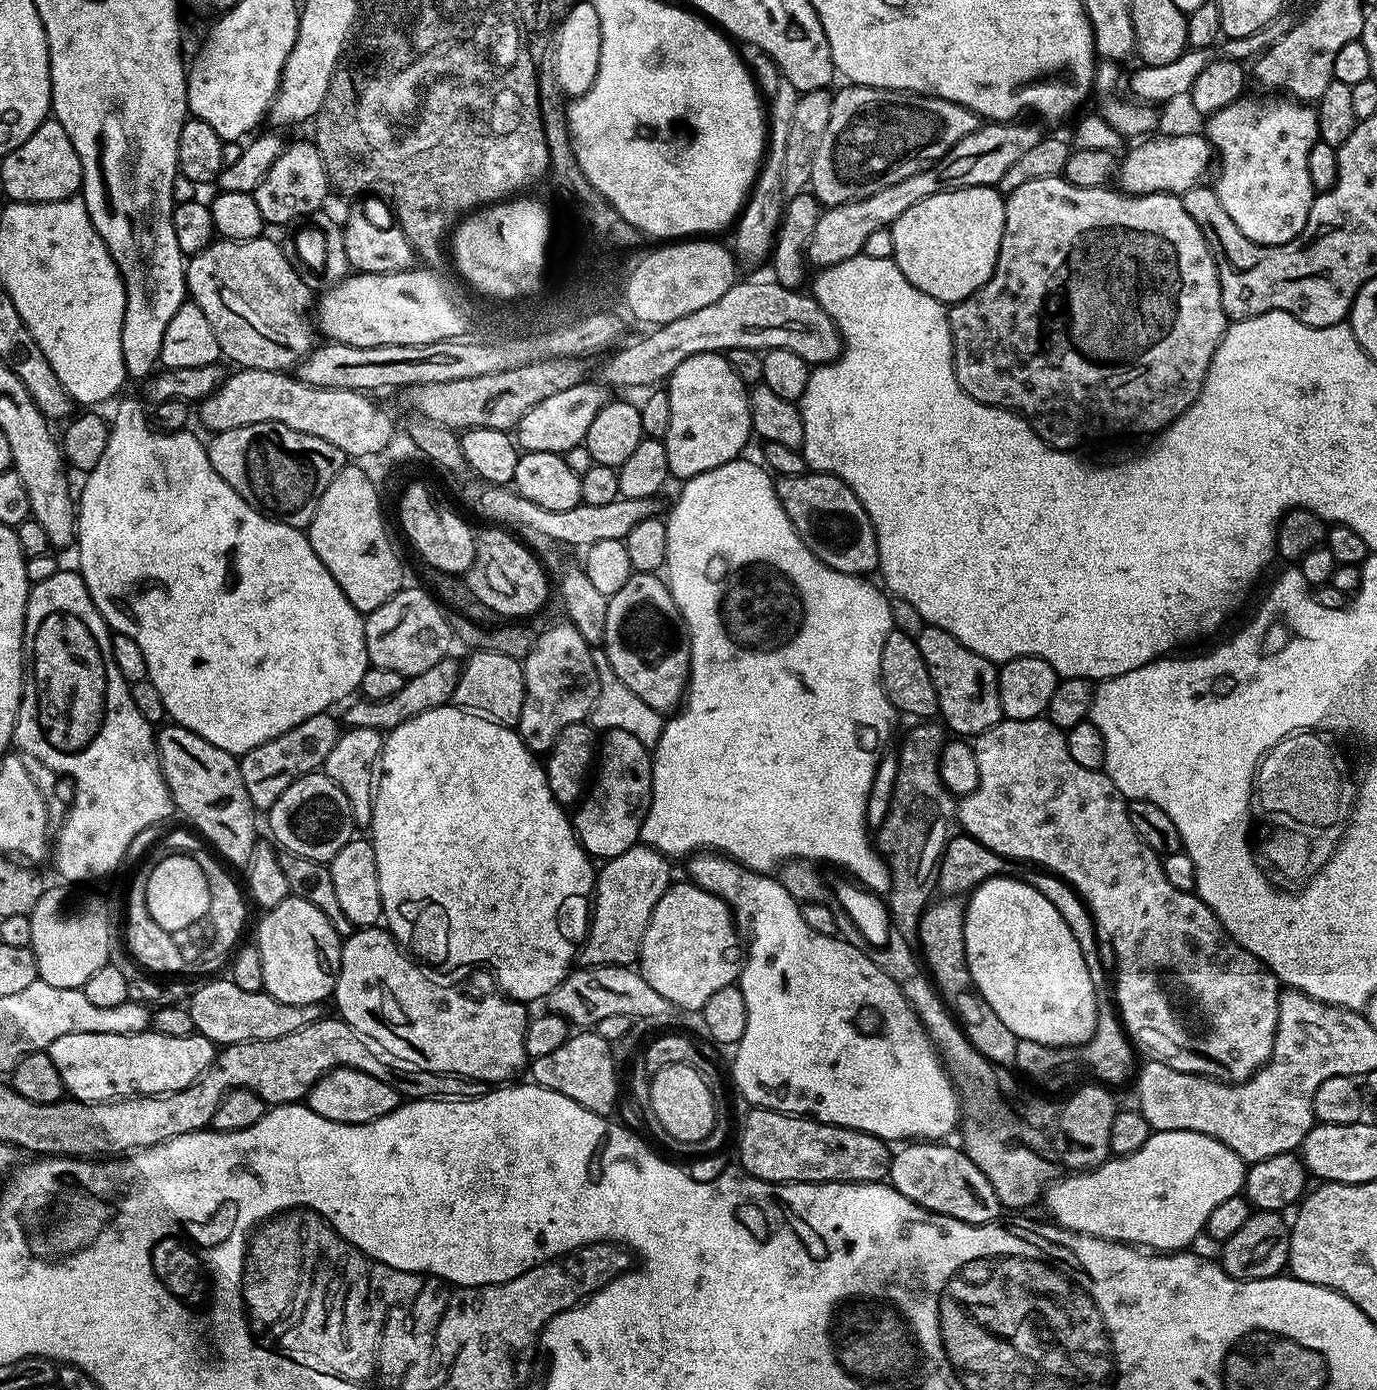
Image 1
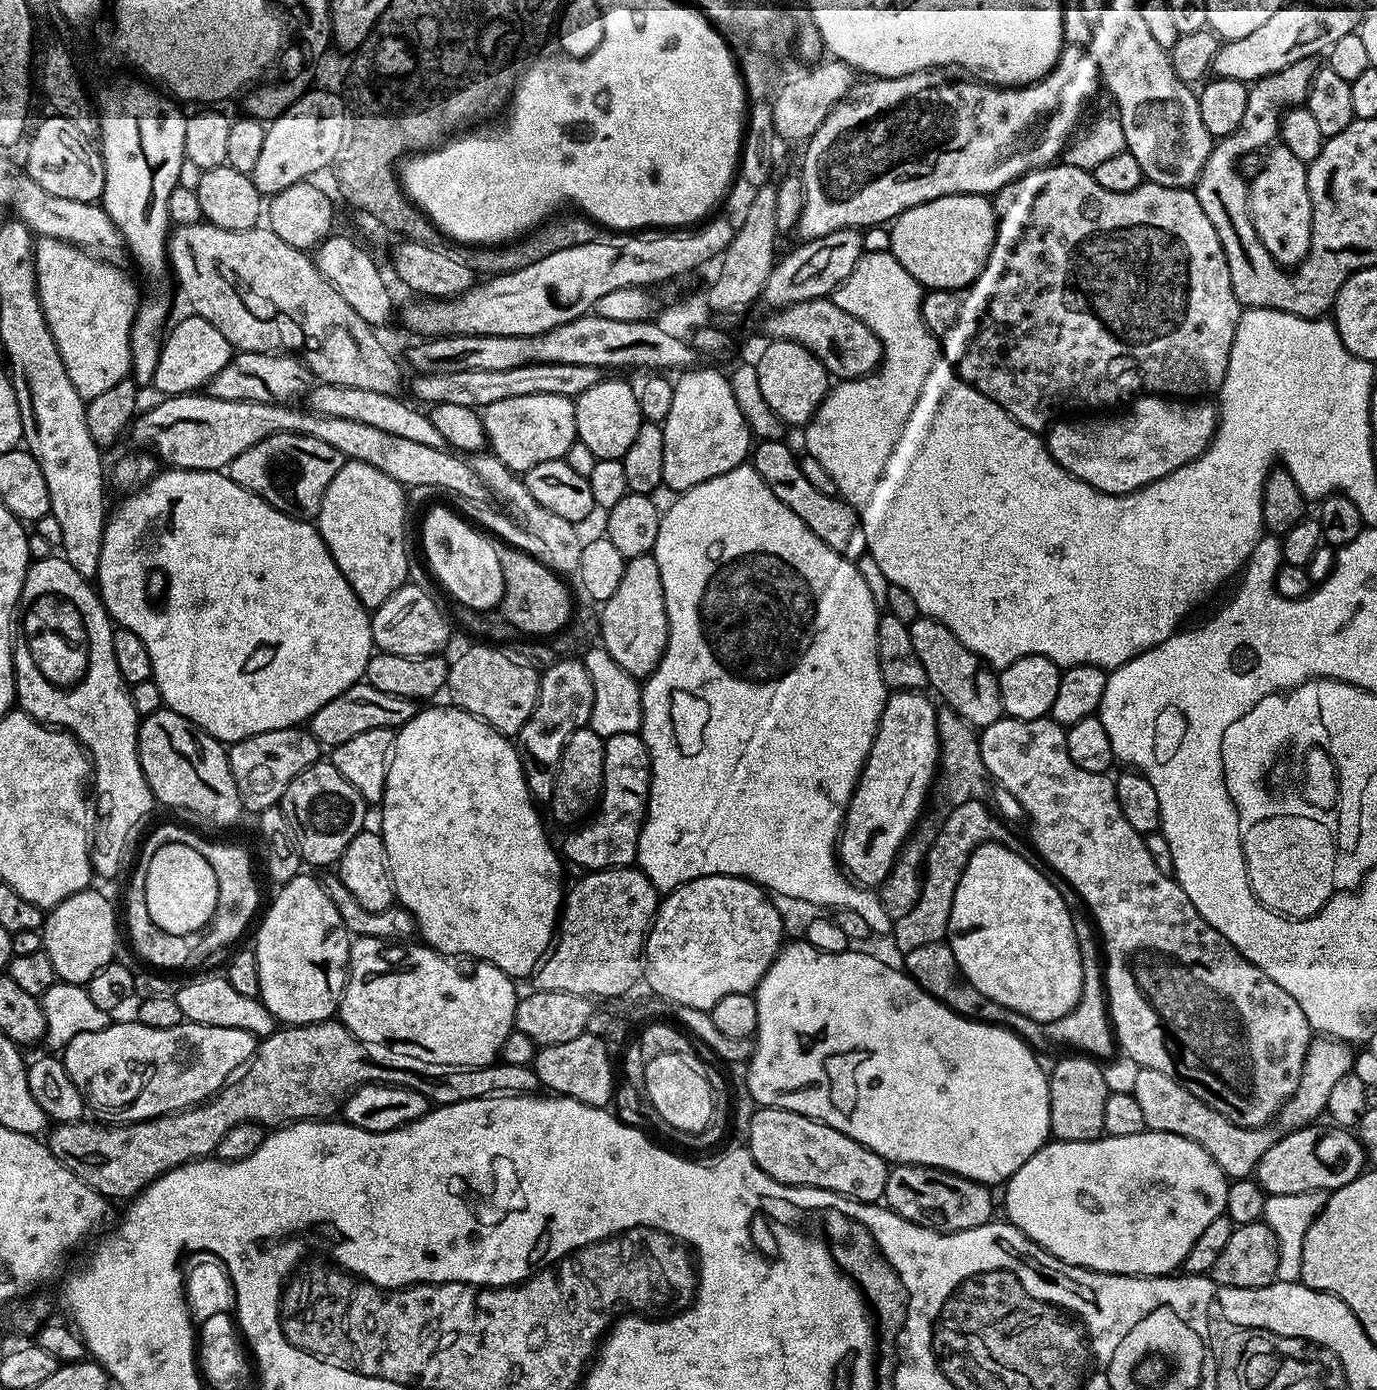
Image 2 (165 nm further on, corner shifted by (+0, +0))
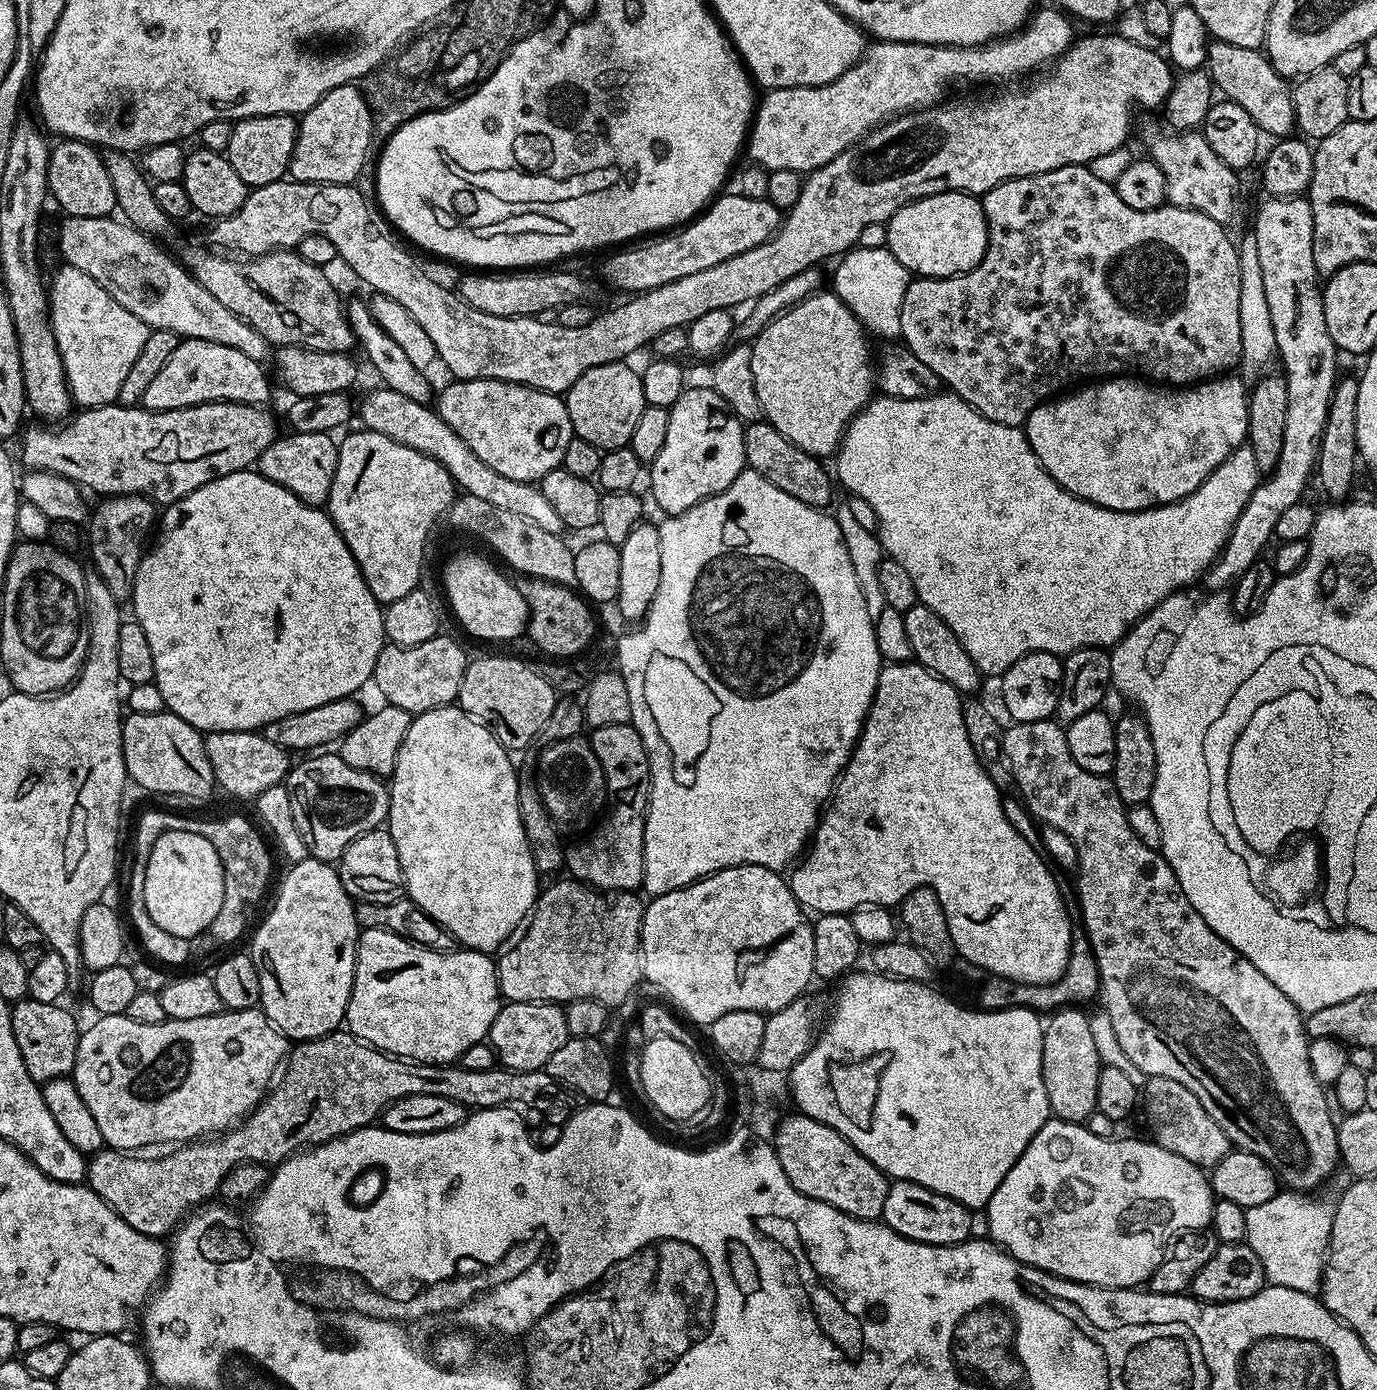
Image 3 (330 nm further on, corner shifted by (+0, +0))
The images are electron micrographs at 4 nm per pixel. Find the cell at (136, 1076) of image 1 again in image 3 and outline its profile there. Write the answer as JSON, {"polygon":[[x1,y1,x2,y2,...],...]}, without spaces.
{"polygon":[[259,1007,247,1008,246,1010,238,1010,233,1012,231,1010,221,1010,218,1014,213,1016,207,1016,206,1018,186,1018,185,1020,163,1020,158,1026,141,1026,138,1022,130,1022,130,1018,126,1015,123,1016,100,1016,96,1018,89,1028,85,1027,80,1034,80,1041,78,1042,78,1054,76,1055,76,1064,72,1067,71,1080,78,1086,78,1094,82,1094,82,1102,86,1102,86,1106,90,1106,90,1114,94,1114,94,1122,98,1122,98,1130,102,1130,102,1138,105,1145,110,1148,115,1148,119,1151,129,1154,135,1153,137,1150,148,1150,151,1144,172,1144,168,1146,180,1146,185,1142,196,1142,201,1138,207,1137,209,1134,223,1134,236,1127,245,1116,249,1116,258,1105,261,1100,264,1099,266,1093,269,1091,270,1085,273,1083,272,1075,276,1072,276,1067,285,1063,286,1057,290,1051,290,1041,279,1028,274,1027,272,1021,264,1015,263,1011]]}

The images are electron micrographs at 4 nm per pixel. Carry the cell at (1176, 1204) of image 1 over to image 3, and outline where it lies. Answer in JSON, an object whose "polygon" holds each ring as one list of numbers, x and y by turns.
{"polygon":[[1049,1118,1042,1130,1034,1134,1018,1162,1014,1162,1014,1166,1006,1174,1006,1178,1002,1178,998,1190,994,1190,994,1194,988,1199,988,1236,992,1243,1000,1245,1015,1260,1049,1272,1051,1276,1061,1276,1063,1280,1091,1284,1094,1288,1135,1288,1143,1285,1152,1277,1154,1270,1158,1270,1158,1266,1164,1261,1166,1249,1177,1236,1181,1233,1204,1230,1211,1225,1214,1203,1209,1177,1201,1165,1186,1162,1186,1158,1178,1158,1178,1154,1166,1150,1162,1145,1145,1140,1103,1140,1098,1133,1091,1132,1084,1124,1071,1124,1065,1120]]}

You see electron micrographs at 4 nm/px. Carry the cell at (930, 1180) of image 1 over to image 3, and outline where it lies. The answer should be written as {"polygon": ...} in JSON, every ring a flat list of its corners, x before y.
{"polygon":[[898,1180,888,1185,883,1223,899,1236,905,1236,927,1244,961,1244,970,1237,972,1212,957,1200,946,1198,926,1186,911,1184,909,1180]]}

